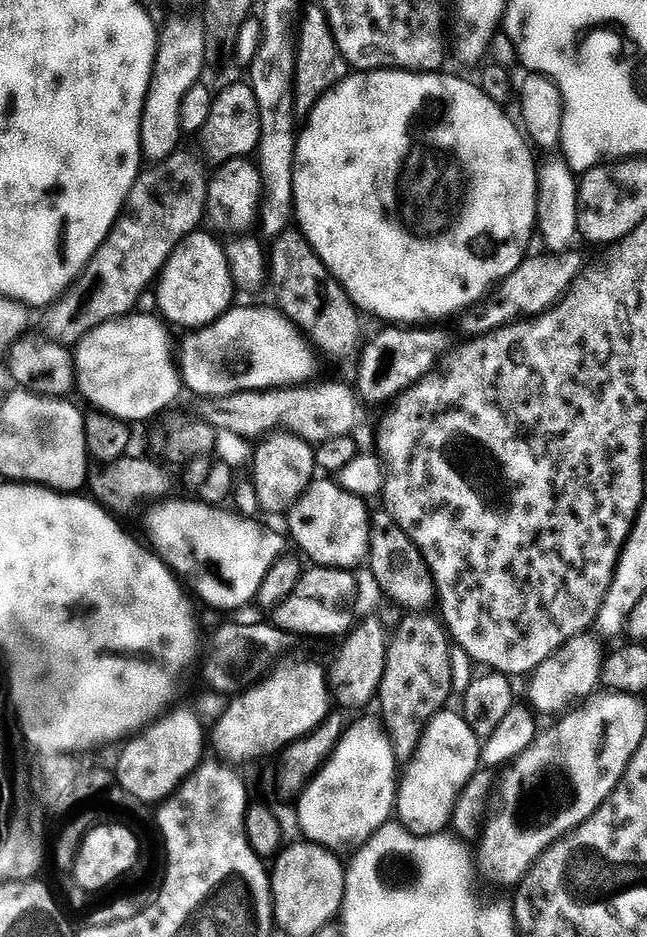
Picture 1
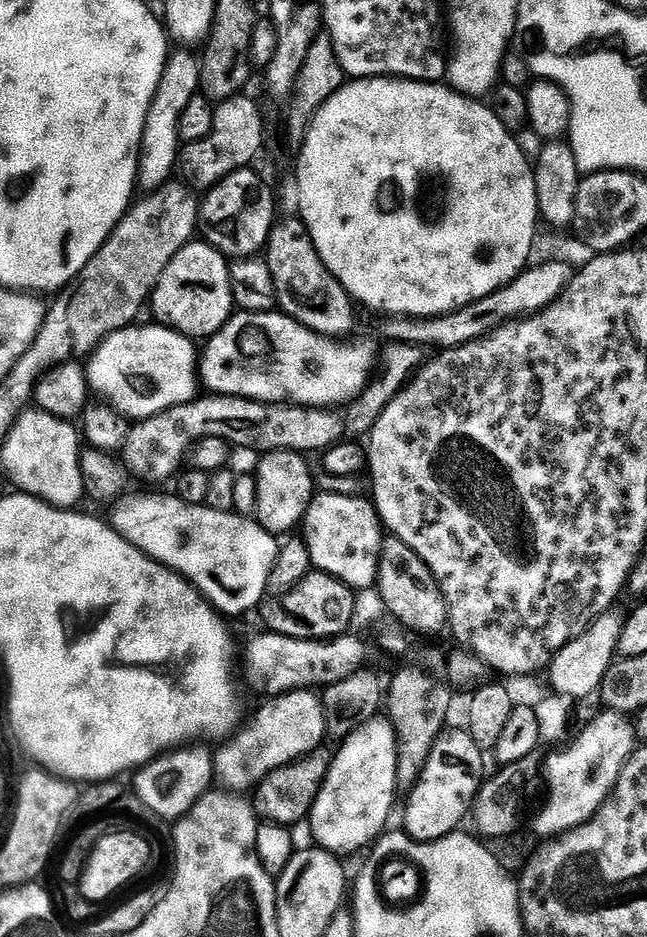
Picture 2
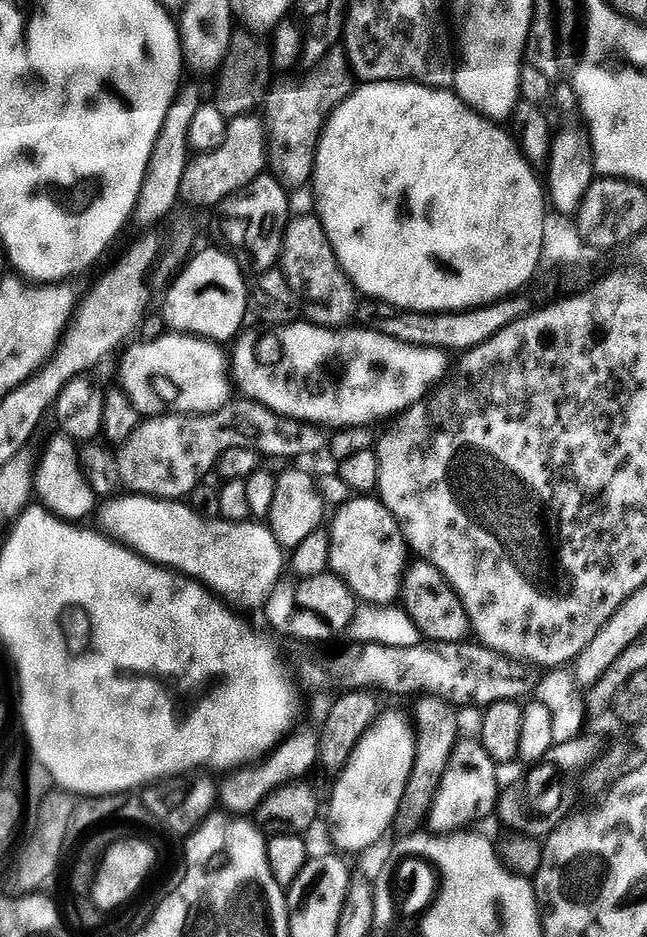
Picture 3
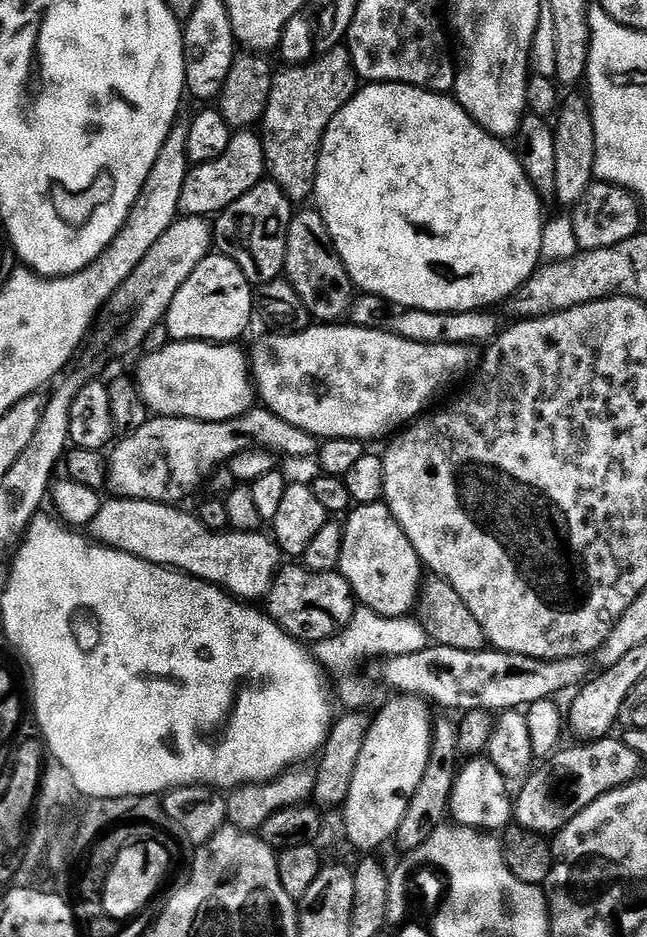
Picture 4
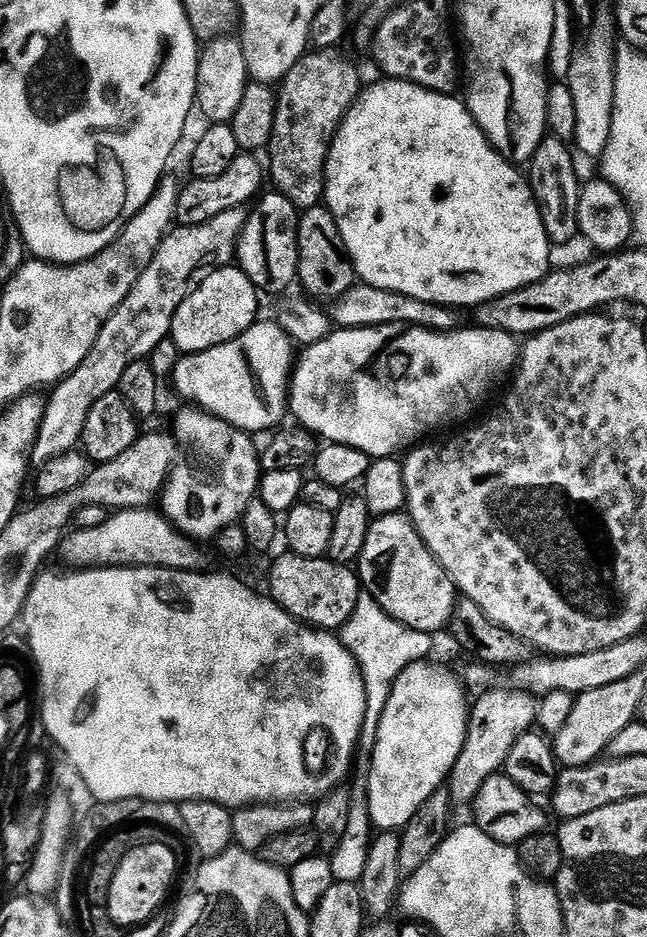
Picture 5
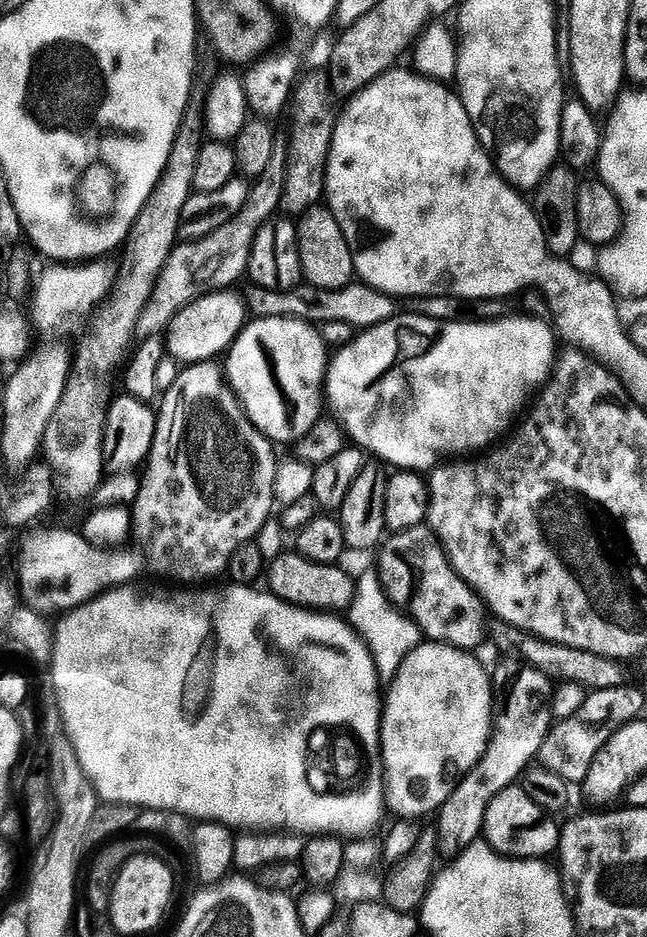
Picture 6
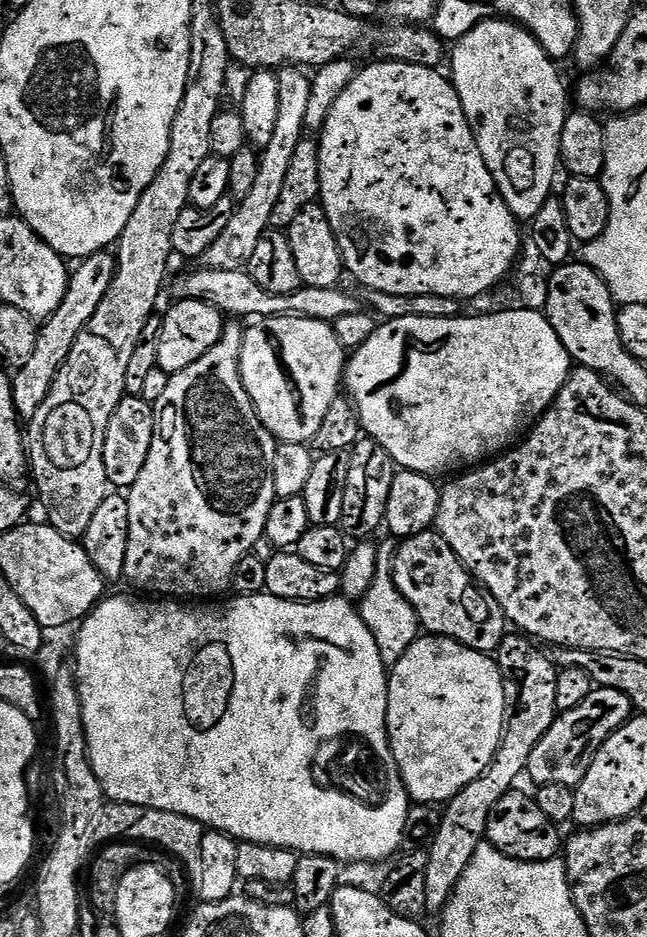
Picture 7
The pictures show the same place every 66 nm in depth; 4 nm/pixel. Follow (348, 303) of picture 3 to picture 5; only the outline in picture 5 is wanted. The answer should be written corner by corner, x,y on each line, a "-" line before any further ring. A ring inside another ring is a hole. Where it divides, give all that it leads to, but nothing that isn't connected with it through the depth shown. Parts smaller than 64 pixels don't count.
327,207
305,208
300,212
297,277
299,287
304,287
309,293
304,292
316,302
331,302
342,298
342,294
346,294
346,290
357,283
356,270
344,248
338,224
334,222

